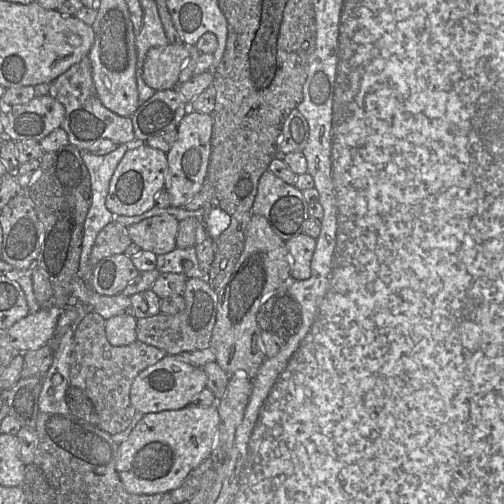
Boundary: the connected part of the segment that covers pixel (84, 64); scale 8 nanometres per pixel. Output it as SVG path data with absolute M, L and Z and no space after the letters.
M88 56L71 66L49 85L49 95L65 107L65 117L61 128L66 131L69 143L79 150L89 149L104 139L112 140L117 144L128 143L135 139L131 118L112 112L100 101L93 82L92 65Z

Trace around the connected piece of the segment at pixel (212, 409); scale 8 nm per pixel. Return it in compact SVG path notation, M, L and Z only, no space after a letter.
M187 405L177 410L144 414L118 447L116 470L125 489L132 494L157 494L178 488L188 474L211 457L219 430L217 405Z

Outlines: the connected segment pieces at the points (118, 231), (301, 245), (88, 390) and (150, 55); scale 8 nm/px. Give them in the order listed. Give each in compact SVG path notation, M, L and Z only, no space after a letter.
M111 221L96 237L90 253L92 268L105 257L124 253L131 243L128 227L117 221Z
M300 234L287 241L293 280L306 280L311 276L311 262L316 244L316 239L307 234Z
M89 311L79 323L70 355L69 383L87 394L97 413L97 427L112 435L127 428L137 412L130 399L130 389L136 376L167 353L139 340L124 346L113 346L107 339L105 322L100 314Z
M184 43L149 49L141 66L141 76L155 91L174 89L189 58L189 48Z

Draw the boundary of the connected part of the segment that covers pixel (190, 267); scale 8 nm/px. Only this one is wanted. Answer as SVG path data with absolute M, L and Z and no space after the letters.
M175 248L174 250L157 256L156 269L161 273L171 272L184 274L187 278L206 278L208 273L204 272L198 261L196 248Z

